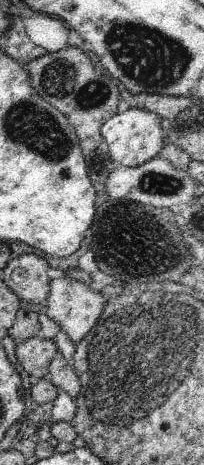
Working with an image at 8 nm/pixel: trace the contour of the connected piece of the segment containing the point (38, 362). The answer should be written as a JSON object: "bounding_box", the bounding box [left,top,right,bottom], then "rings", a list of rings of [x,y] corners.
{"bounding_box":[16,336,57,380],"rings":[[[38,336],[30,337],[16,347],[16,357],[30,379],[38,380],[48,377],[50,361],[57,353],[54,340],[40,339]]]}

